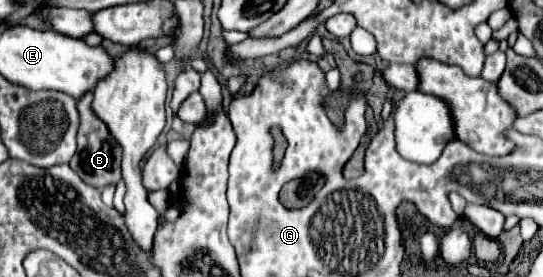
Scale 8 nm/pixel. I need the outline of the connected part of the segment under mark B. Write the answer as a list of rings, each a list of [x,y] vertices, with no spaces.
[[[89,93],[89,95],[85,95],[85,99],[77,101],[81,125],[79,125],[79,133],[77,133],[77,151],[69,165],[73,167],[73,171],[77,171],[77,175],[85,183],[89,183],[95,189],[103,189],[107,185],[117,185],[121,181],[121,147],[109,135],[107,127],[103,123],[99,123],[99,119],[93,115],[93,111],[89,107],[91,99],[93,99],[93,93]]]

